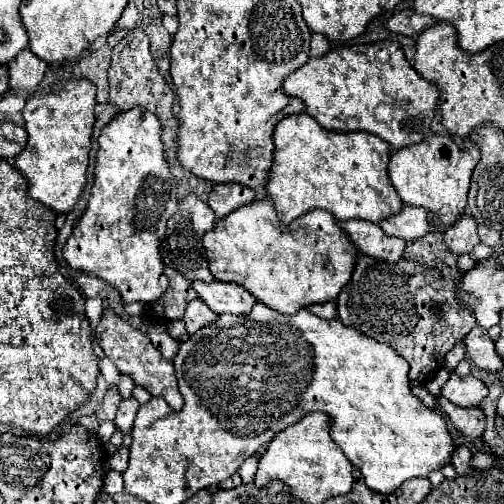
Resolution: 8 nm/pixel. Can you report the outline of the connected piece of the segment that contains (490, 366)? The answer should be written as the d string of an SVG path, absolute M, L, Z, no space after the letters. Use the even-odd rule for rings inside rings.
M474 326L472 332L464 338L464 342L466 342L466 358L470 358L476 366L488 372L500 372L502 360L500 356L496 356L494 342L484 328Z

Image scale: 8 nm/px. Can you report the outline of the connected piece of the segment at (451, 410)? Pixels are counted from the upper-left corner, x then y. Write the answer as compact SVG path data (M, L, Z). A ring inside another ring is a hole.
M442 396L438 398L438 404L440 404L442 412L446 412L446 416L450 418L452 426L456 430L460 430L468 440L482 436L482 432L486 428L486 416L484 416L482 408L478 408L478 406L454 408L454 404L448 404L448 400L444 400Z

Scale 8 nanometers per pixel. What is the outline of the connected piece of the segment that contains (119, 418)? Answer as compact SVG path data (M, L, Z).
M134 396L126 398L120 402L120 408L118 408L118 414L114 418L114 424L118 430L122 430L124 434L128 434L132 430L132 424L134 424L134 418L136 418L136 412L138 412L140 404Z

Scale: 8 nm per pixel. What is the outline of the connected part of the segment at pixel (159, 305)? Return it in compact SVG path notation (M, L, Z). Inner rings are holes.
M164 268L164 272L166 272L166 276L168 276L168 280L170 280L170 288L168 288L168 292L160 298L160 300L156 300L156 302L152 302L146 310L146 316L152 320L152 322L156 322L156 320L180 320L182 316L184 316L184 312L186 312L186 306L194 300L194 298L198 298L196 296L196 290L192 288L192 282L188 280L188 278L184 278L184 276L180 276L180 272L176 272L176 270L172 270L172 268Z

